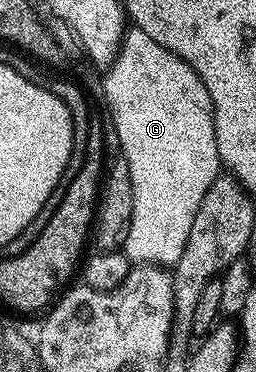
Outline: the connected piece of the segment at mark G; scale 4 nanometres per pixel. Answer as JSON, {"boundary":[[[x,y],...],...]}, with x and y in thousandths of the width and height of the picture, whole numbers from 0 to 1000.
{"boundary":[[[535,75],[496,78],[477,126],[445,153],[445,169],[410,191],[398,242],[414,250],[414,285],[445,325],[445,360],[477,390],[473,422],[500,441],[516,473],[516,613],[500,613],[500,645],[484,680],[512,707],[672,720],[734,656],[734,624],[750,624],[750,589],[797,516],[840,489],[859,465],[836,282],[813,258],[813,237],[766,204],[766,194],[703,151],[656,140],[578,86]]]}

